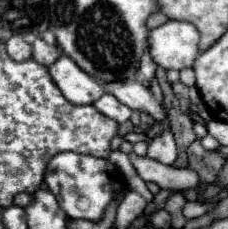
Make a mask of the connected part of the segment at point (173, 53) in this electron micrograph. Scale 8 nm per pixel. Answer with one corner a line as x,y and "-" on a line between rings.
167,21
149,35
153,61
163,69
193,67
199,55
199,31
185,21

